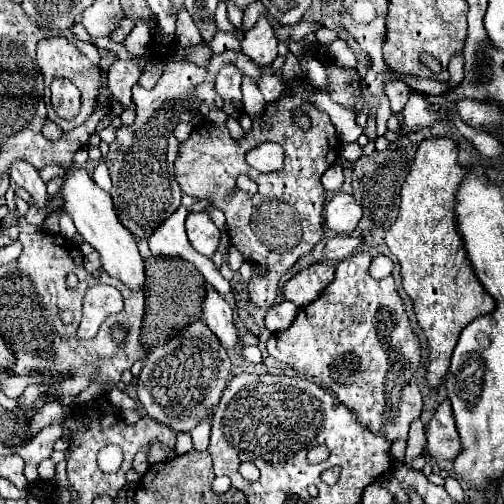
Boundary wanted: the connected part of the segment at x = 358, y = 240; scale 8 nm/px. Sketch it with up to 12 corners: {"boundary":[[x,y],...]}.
{"boundary":[[336,236],[326,242],[324,258],[348,258],[364,244],[362,236]]}

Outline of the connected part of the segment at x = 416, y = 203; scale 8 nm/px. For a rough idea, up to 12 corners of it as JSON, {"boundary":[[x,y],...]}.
{"boundary":[[450,138],[420,144],[386,246],[438,390],[460,332],[494,310],[452,206]]}

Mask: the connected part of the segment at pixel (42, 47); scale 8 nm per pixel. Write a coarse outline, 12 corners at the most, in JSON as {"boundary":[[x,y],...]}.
{"boundary":[[60,36],[36,48],[48,92],[54,78],[82,92],[74,120],[48,108],[48,118],[64,132],[86,122],[100,108],[102,70]]}

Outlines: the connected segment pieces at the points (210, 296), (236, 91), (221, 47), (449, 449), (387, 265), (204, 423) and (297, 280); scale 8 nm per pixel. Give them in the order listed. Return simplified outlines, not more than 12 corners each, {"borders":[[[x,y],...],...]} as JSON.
{"borders":[[[208,286],[202,312],[226,350],[238,344],[232,308]],[[226,64],[216,76],[224,100],[242,100],[242,72]],[[218,32],[210,46],[214,54],[240,50],[244,34]],[[444,400],[426,430],[438,462],[460,454],[452,404]],[[388,256],[372,258],[370,276],[376,280],[392,274],[394,264]],[[212,412],[190,430],[194,448],[208,450]],[[314,262],[284,286],[282,294],[298,308],[334,278],[334,266]]]}

